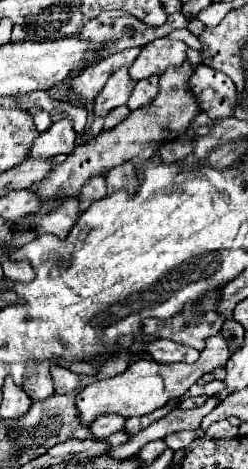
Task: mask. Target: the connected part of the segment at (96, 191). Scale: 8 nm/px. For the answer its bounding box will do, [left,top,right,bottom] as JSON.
[80,177,106,211]

